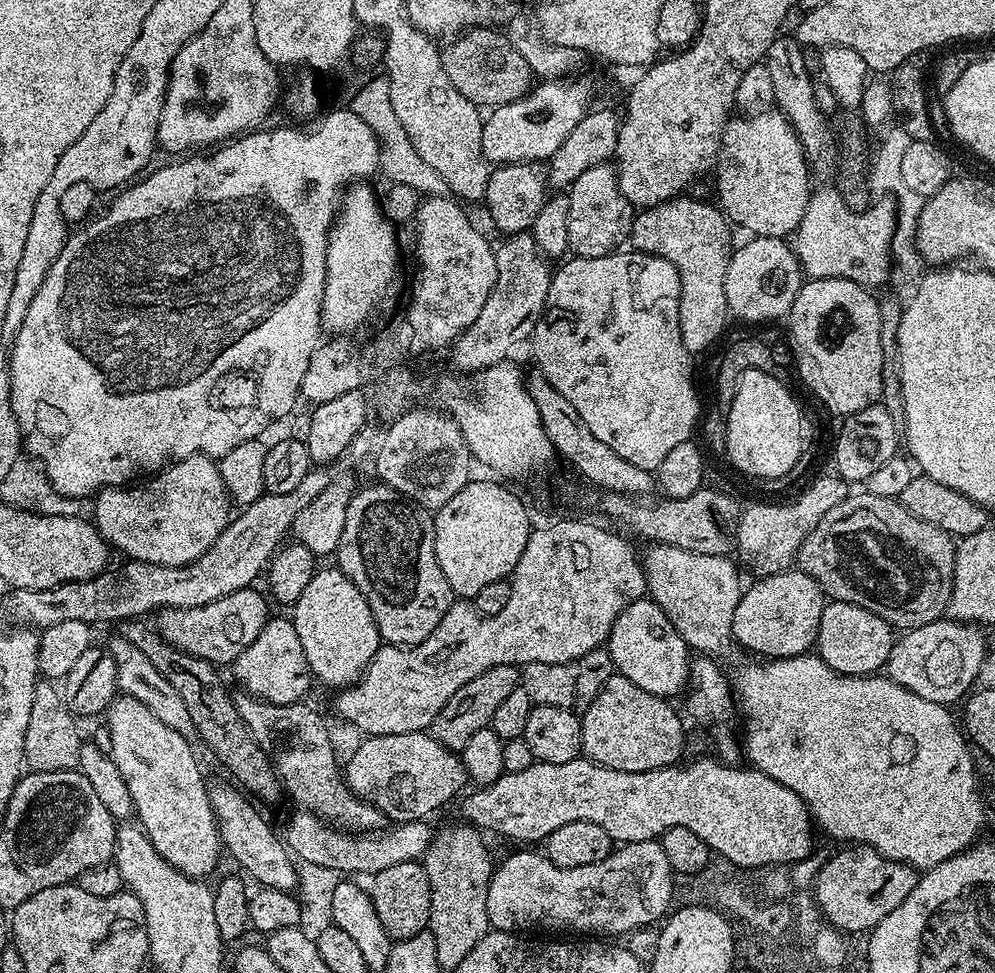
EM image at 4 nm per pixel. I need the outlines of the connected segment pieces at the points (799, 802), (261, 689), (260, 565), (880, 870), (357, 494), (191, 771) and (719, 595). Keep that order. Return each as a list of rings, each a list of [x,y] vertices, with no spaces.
[[[587,758],[557,764],[533,762],[526,766],[526,770],[505,772],[493,784],[485,784],[472,790],[476,792],[469,791],[459,801],[460,812],[464,815],[461,817],[472,827],[485,833],[497,832],[498,835],[509,836],[512,840],[540,842],[547,841],[548,836],[558,830],[558,826],[566,826],[569,822],[594,822],[594,826],[602,826],[602,830],[606,830],[612,841],[620,846],[655,840],[663,836],[666,829],[682,826],[698,834],[698,838],[702,838],[715,855],[717,852],[727,863],[736,864],[740,868],[796,864],[811,854],[813,813],[809,811],[808,803],[794,790],[782,786],[782,782],[774,782],[774,778],[762,774],[757,768],[736,768],[740,766],[733,766],[716,758],[696,760],[685,768],[680,767],[619,772]]]
[[[269,619],[268,624],[234,661],[236,680],[247,695],[264,701],[265,704],[299,704],[305,699],[308,687],[314,684],[310,666],[306,662],[306,650],[298,639],[291,619]]]
[[[324,466],[309,467],[306,478],[302,478],[302,482],[294,486],[294,490],[289,490],[286,494],[265,492],[262,498],[258,498],[258,502],[243,505],[229,519],[222,534],[214,542],[214,546],[210,546],[210,550],[206,550],[206,554],[202,554],[202,558],[194,562],[182,566],[158,566],[141,560],[125,559],[124,564],[118,565],[117,568],[109,567],[92,580],[60,583],[50,590],[41,592],[9,591],[7,593],[9,596],[4,600],[4,608],[10,615],[20,619],[17,621],[43,630],[50,626],[58,626],[58,622],[86,622],[90,626],[112,623],[115,625],[117,622],[144,618],[147,612],[152,614],[162,608],[193,608],[194,606],[206,606],[206,602],[218,602],[218,598],[226,598],[226,594],[234,594],[243,588],[253,587],[257,583],[255,580],[265,575],[268,561],[280,551],[286,537],[292,531],[292,523],[298,514],[309,506],[310,502],[313,502],[314,498],[326,489],[326,486],[330,486],[334,476],[333,473],[328,472],[331,471]]]
[[[844,846],[820,868],[814,883],[815,900],[828,924],[842,933],[868,934],[890,914],[906,902],[906,894],[914,890],[917,869],[888,860],[867,846]]]
[[[373,482],[369,488],[355,491],[349,509],[346,510],[346,526],[343,527],[341,541],[334,553],[335,563],[358,586],[374,614],[374,622],[380,631],[380,639],[386,644],[398,644],[405,648],[415,648],[442,622],[446,610],[454,603],[452,587],[442,574],[434,554],[436,521],[427,508],[403,497],[388,484]]]
[[[120,694],[112,701],[106,713],[106,725],[110,730],[112,761],[118,766],[118,774],[122,774],[122,782],[126,782],[126,790],[130,790],[130,798],[135,819],[143,828],[154,850],[162,854],[170,863],[182,866],[182,871],[193,878],[208,878],[216,868],[222,856],[220,828],[216,825],[216,815],[208,797],[209,789],[204,788],[204,776],[200,773],[200,764],[192,753],[189,737],[178,734],[178,730],[170,730],[162,718],[154,718],[142,702]]]
[[[653,543],[649,548],[642,563],[650,599],[670,618],[693,653],[724,666],[738,663],[742,652],[732,637],[732,623],[742,591],[741,569],[728,556],[694,554],[669,544]]]

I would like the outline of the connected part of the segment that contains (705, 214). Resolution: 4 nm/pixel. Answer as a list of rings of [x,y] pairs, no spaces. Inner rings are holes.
[[[681,194],[653,208],[637,211],[630,237],[631,247],[635,251],[666,258],[666,262],[678,270],[680,329],[686,350],[693,354],[706,351],[723,334],[724,323],[730,320],[724,283],[734,251],[733,229],[723,211],[715,203],[712,204],[704,200],[691,200],[688,194]]]

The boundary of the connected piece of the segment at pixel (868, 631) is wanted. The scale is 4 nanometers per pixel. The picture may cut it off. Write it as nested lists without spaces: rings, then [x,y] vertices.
[[[834,600],[824,605],[814,648],[822,662],[838,674],[861,677],[879,673],[887,665],[893,643],[892,625],[878,618],[878,614],[850,602]]]

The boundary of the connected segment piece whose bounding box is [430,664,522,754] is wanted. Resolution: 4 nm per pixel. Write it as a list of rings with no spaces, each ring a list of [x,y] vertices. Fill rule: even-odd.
[[[514,664],[494,666],[490,670],[478,674],[478,678],[466,682],[466,686],[462,686],[462,690],[458,690],[458,694],[454,694],[454,698],[450,698],[450,702],[446,702],[446,706],[442,706],[438,718],[434,718],[430,735],[450,751],[457,754],[463,753],[466,742],[470,742],[470,737],[478,734],[478,730],[491,725],[494,710],[498,710],[501,702],[514,689],[521,687],[521,684],[521,669]]]

